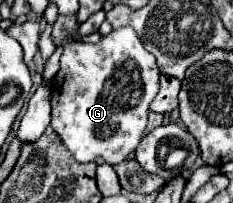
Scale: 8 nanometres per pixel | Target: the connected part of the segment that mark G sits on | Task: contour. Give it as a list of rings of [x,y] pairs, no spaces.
[[[132,27],[114,29],[98,43],[66,43],[54,81],[50,85],[50,125],[76,161],[88,163],[102,155],[108,165],[114,165],[124,161],[144,139],[150,103],[160,89],[160,69]]]

